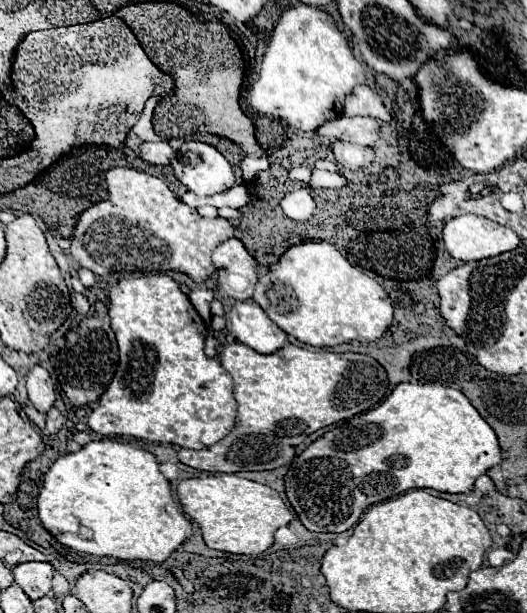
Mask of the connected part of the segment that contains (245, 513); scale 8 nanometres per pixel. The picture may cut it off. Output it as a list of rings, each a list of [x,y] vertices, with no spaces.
[[[232,473],[180,481],[178,499],[184,513],[188,513],[200,525],[206,545],[210,549],[226,553],[260,555],[272,547],[276,529],[288,525],[294,519],[294,515],[288,511],[286,503],[274,489]]]

